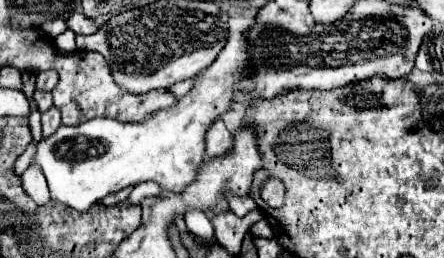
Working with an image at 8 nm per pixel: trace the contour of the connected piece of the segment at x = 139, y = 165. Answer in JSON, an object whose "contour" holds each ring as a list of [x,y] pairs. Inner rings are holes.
{"contour":[[[236,33],[228,39],[216,61],[196,79],[194,91],[178,99],[178,103],[166,111],[154,113],[144,123],[120,123],[116,119],[94,119],[88,123],[80,123],[76,127],[60,127],[54,135],[48,139],[40,139],[36,143],[36,155],[32,157],[30,165],[38,165],[48,181],[50,197],[54,201],[60,201],[76,211],[86,211],[94,203],[98,203],[102,197],[122,191],[124,187],[132,187],[142,181],[156,181],[160,187],[170,191],[180,191],[184,185],[188,185],[200,163],[204,161],[204,135],[210,123],[226,113],[230,109],[232,93],[238,89],[252,89],[252,83],[242,83],[242,79],[248,75],[250,57],[246,53],[246,41],[244,33]]]}

